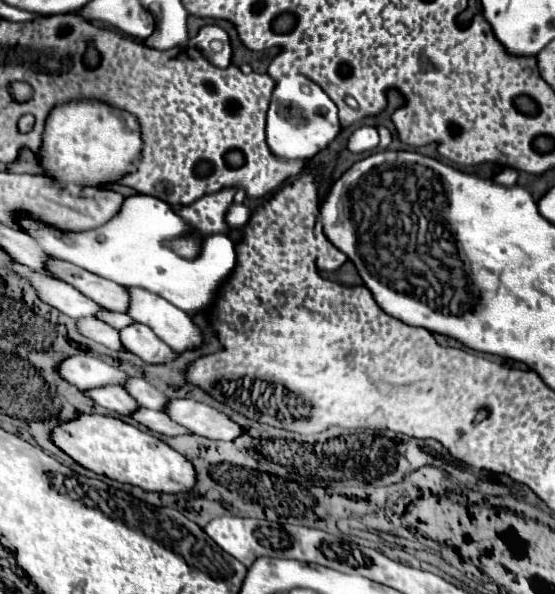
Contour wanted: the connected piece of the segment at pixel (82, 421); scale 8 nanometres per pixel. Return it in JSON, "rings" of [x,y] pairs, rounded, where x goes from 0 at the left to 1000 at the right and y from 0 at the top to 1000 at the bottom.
{"rings":[[[144,699],[133,709],[108,715],[94,729],[94,742],[148,786],[177,800],[191,800],[195,806],[245,816],[259,827],[314,833],[339,830],[353,816],[353,793],[335,769],[328,769],[295,742],[209,702]]]}

